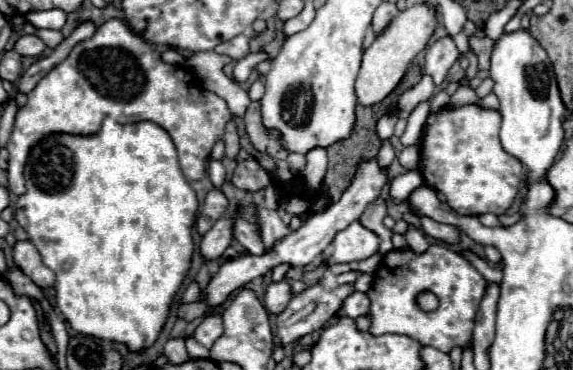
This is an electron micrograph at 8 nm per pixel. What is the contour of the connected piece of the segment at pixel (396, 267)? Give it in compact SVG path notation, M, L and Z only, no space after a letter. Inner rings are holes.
M430 245L426 253L416 255L410 249L390 251L384 255L380 269L374 275L374 285L366 293L370 299L370 333L400 333L416 339L422 345L436 347L448 353L452 347L464 347L472 337L474 315L482 301L488 281L476 271L476 267L460 253L450 251L444 245ZM430 291L438 297L440 305L434 311L420 309L416 297Z

